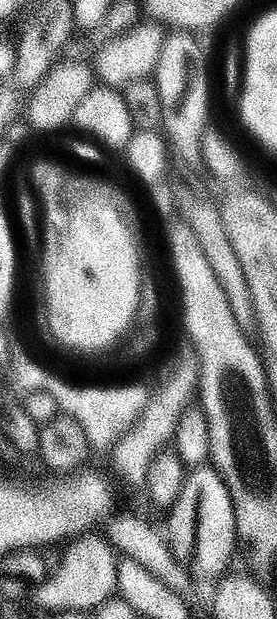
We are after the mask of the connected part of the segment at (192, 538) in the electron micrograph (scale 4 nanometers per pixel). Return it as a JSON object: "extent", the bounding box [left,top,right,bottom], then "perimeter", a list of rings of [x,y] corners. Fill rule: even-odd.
{"extent":[170,466,240,580],"perimeter":[[[209,466],[191,470],[186,476],[176,511],[182,515],[176,516],[170,523],[170,546],[178,553],[182,553],[185,547],[194,547],[194,571],[200,578],[217,580],[225,576],[231,570],[234,550],[237,552],[240,544],[232,497],[218,472]]]}

